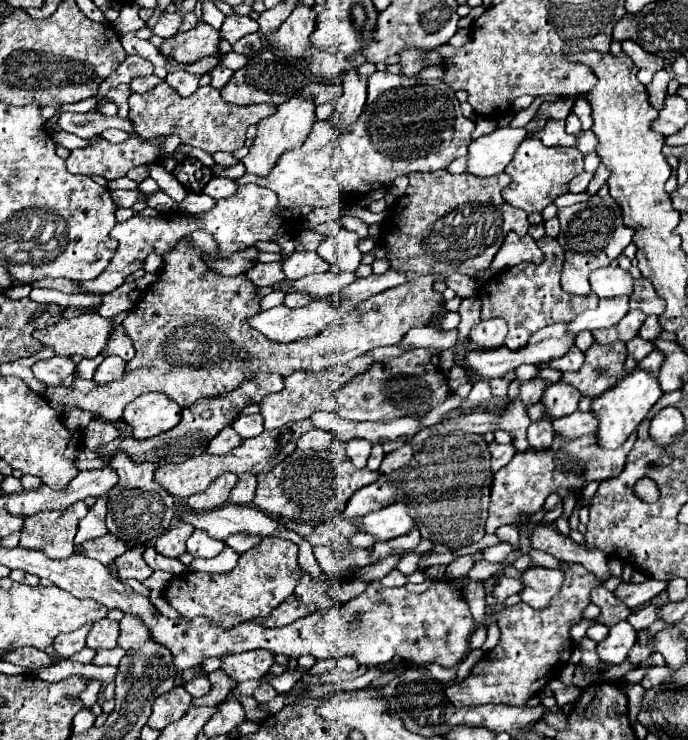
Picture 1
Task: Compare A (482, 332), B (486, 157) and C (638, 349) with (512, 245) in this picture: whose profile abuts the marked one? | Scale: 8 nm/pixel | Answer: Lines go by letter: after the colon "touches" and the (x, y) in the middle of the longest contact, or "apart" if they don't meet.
A: apart
B: apart
C: apart

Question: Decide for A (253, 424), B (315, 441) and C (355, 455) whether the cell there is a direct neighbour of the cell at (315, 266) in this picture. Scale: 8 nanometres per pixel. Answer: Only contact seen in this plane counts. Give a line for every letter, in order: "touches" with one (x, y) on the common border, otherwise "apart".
A: apart
B: apart
C: apart

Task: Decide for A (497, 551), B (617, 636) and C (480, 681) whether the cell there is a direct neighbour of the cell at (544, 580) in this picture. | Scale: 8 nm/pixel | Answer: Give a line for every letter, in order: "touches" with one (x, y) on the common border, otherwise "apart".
A: apart
B: apart
C: touches (551, 599)

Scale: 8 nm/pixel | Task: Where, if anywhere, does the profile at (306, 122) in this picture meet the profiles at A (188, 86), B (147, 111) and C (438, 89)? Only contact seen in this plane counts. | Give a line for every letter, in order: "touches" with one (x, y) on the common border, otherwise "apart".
A: apart
B: touches (268, 116)
C: touches (282, 154)

